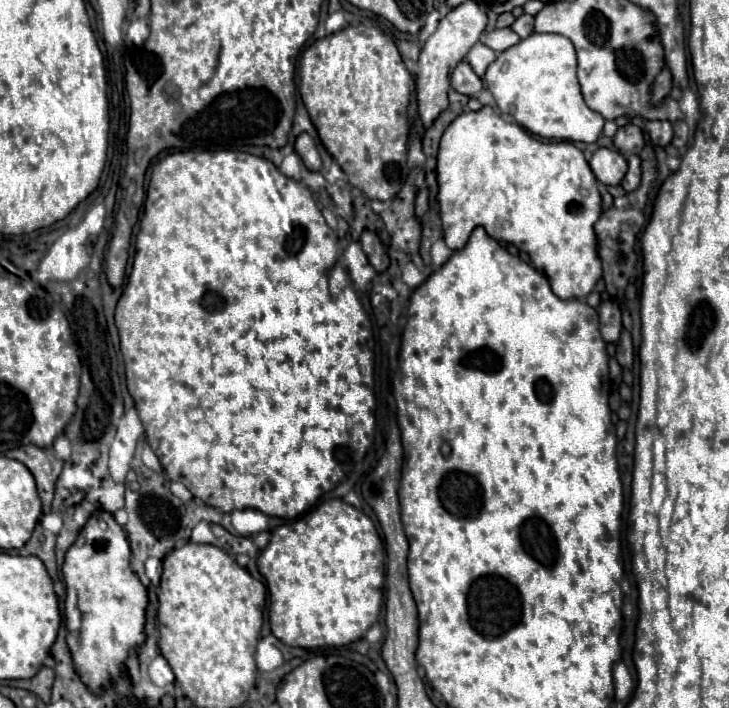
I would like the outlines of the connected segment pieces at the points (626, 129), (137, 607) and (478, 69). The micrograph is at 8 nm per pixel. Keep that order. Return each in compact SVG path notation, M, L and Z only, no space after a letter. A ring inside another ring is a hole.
M625 124L617 130L613 142L615 148L623 154L623 156L631 156L631 154L639 154L643 150L643 130L637 124Z
M97 510L89 518L79 538L65 554L67 646L81 682L91 692L101 692L109 680L119 678L129 654L145 644L145 610L149 598L147 588L129 566L129 554L131 548L123 528L105 510ZM113 630L117 634L121 632L121 636L111 636Z
M477 42L471 50L469 50L469 54L467 54L467 62L469 62L469 66L473 68L473 72L477 74L477 76L481 76L483 78L483 74L485 74L485 70L487 70L487 66L493 62L497 58L497 54L491 50L491 48L487 48L485 44L481 44L481 42Z

